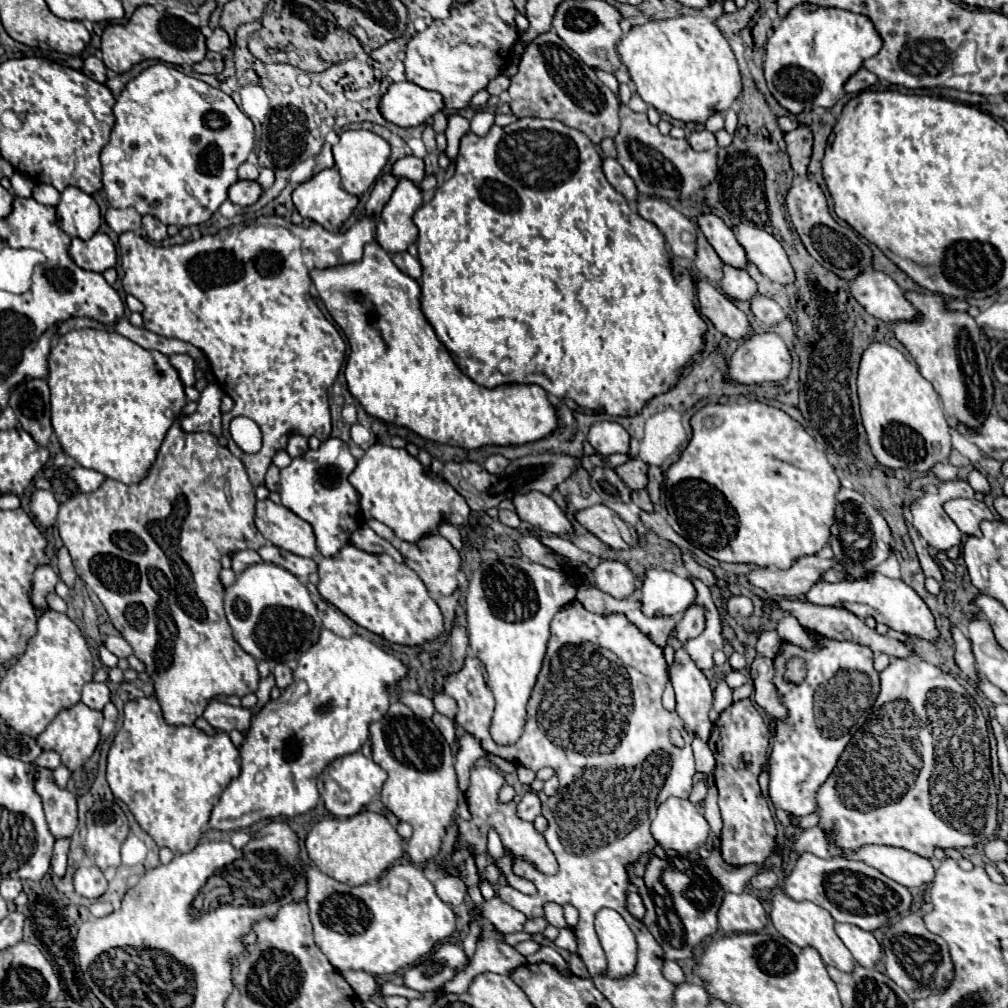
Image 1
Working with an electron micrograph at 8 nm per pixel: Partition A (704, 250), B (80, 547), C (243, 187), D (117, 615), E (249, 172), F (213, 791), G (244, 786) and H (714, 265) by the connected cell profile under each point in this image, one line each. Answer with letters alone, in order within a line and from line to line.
A H
B D
C
E
F
G

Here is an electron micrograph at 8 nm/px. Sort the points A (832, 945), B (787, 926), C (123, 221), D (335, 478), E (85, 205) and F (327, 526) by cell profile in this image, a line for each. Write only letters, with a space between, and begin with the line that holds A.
A B
C
D F
E

